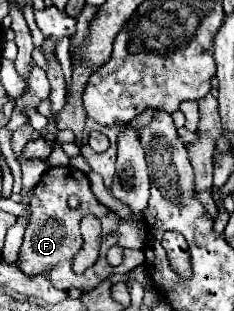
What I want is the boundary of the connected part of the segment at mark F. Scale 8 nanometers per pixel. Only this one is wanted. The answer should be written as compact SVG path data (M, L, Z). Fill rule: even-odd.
M50 167L46 169L46 173L42 175L40 183L34 189L34 199L30 201L32 207L32 215L30 215L30 223L26 227L24 233L24 243L20 247L18 253L18 267L20 271L28 277L36 277L44 273L50 273L51 283L56 289L62 291L70 291L72 287L80 289L80 291L90 291L94 289L102 279L110 277L112 273L130 273L134 267L138 267L140 263L144 263L144 253L142 251L134 251L134 249L124 249L124 261L118 267L110 267L106 261L106 253L110 247L114 247L118 243L116 239L116 229L118 229L118 215L114 211L110 211L108 207L104 207L92 193L90 189L90 181L86 177L86 173L74 169L74 167ZM76 195L80 201L78 209L70 209L68 207L68 197ZM92 213L102 221L102 247L100 247L100 257L98 261L86 269L84 273L74 273L72 269L72 259L78 255L78 251L82 249L82 235L80 235L80 219Z

